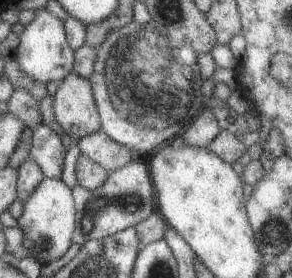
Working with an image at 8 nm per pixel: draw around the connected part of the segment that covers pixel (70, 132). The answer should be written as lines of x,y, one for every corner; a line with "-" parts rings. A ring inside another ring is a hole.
75,72
60,83
53,107
55,120
74,143
102,129
92,82

